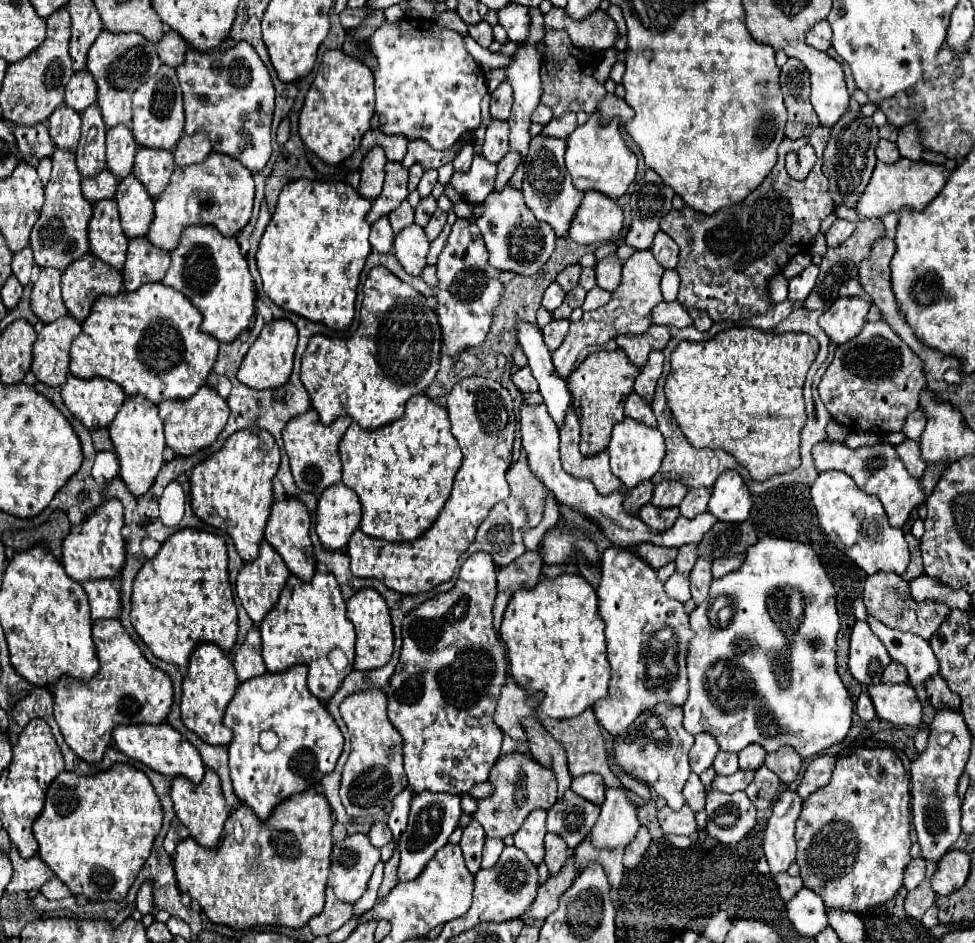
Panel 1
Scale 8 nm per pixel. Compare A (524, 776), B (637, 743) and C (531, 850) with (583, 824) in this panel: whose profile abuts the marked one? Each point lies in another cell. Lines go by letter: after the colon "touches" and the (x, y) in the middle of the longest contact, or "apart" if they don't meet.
A: touches (551, 805)
B: apart
C: touches (546, 821)

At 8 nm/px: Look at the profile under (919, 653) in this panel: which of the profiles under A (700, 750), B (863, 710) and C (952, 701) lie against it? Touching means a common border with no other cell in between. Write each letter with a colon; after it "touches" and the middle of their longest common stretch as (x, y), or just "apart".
A: apart
B: apart
C: touches (930, 679)

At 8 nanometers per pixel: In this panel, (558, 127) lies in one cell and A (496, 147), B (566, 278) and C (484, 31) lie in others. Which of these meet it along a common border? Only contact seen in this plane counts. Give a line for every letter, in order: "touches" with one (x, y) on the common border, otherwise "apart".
A: apart
B: apart
C: apart

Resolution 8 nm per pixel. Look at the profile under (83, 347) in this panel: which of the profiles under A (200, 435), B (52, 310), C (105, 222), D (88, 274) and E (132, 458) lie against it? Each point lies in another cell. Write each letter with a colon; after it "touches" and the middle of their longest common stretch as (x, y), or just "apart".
A: touches (182, 398)
B: apart
C: apart
D: touches (96, 300)
E: touches (143, 398)

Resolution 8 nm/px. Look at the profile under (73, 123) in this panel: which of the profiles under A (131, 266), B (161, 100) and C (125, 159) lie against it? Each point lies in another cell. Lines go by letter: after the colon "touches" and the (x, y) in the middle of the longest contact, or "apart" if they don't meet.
A: apart
B: apart
C: apart

